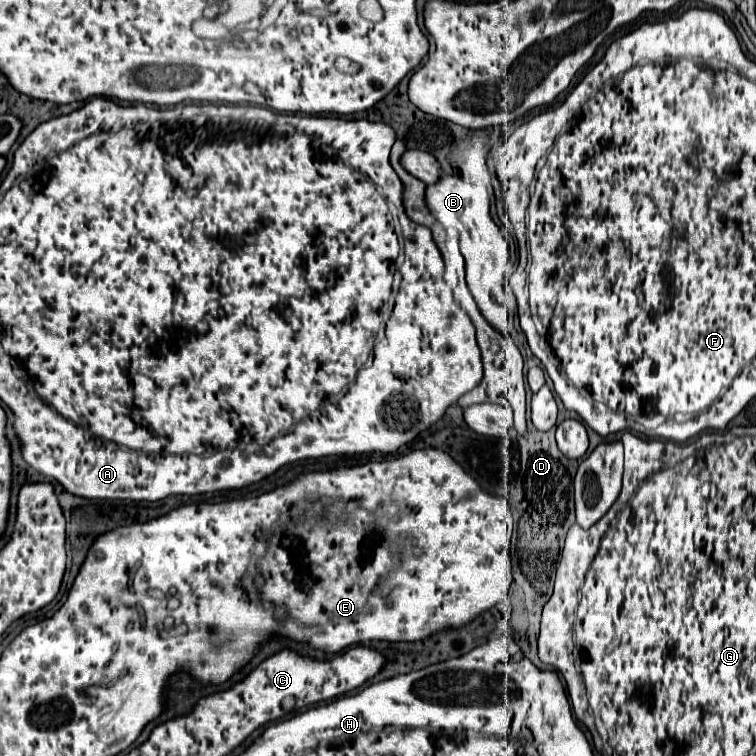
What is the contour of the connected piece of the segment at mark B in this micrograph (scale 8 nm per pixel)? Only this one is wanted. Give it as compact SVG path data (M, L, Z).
M442 175L442 181L438 181L438 185L426 187L426 203L430 205L432 215L444 227L456 227L460 231L460 253L466 261L468 289L474 295L484 319L504 337L510 337L510 321L508 311L504 307L506 303L504 273L508 267L508 243L502 237L498 225L490 217L488 193L478 193L472 185L464 183L460 177Z

